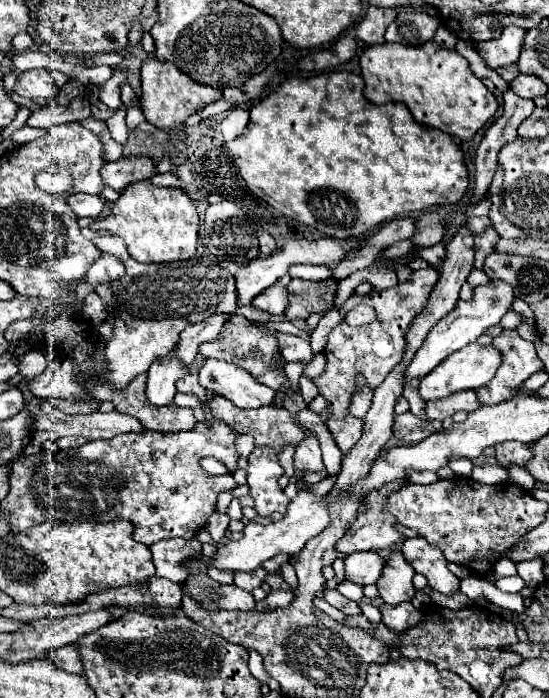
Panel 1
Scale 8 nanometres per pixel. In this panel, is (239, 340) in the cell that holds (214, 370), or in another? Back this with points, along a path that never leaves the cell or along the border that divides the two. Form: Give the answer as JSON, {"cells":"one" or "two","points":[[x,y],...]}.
{"cells":"two","points":[[207,358],[234,363],[234,365],[250,373],[258,383],[267,385],[277,392]]}

